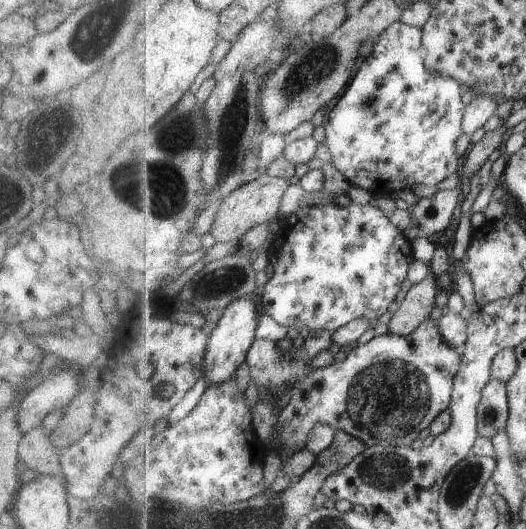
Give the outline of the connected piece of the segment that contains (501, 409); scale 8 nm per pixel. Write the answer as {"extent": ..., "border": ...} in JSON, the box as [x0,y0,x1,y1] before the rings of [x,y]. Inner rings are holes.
{"extent":[478,379,509,438],"border":[[[492,379],[489,385],[482,391],[481,405],[478,409],[478,430],[479,436],[492,438],[496,436],[499,430],[507,428],[509,419],[509,394],[507,391],[507,384],[499,380]]]}

